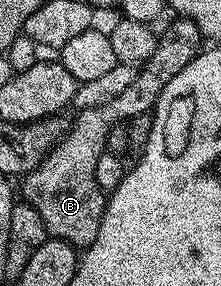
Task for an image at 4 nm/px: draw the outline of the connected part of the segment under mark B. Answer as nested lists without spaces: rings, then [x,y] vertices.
[[[173,17],[166,25],[165,32],[160,32],[155,53],[151,53],[149,60],[142,63],[134,74],[138,75],[114,99],[79,112],[77,120],[68,124],[65,136],[45,154],[43,162],[24,176],[24,202],[39,209],[39,217],[43,217],[43,225],[52,238],[62,239],[72,247],[84,249],[92,245],[95,237],[99,237],[107,195],[95,181],[95,165],[106,151],[108,131],[117,124],[133,119],[137,114],[152,112],[167,81],[171,81],[175,73],[180,73],[202,49],[203,36],[199,25],[184,17]]]

